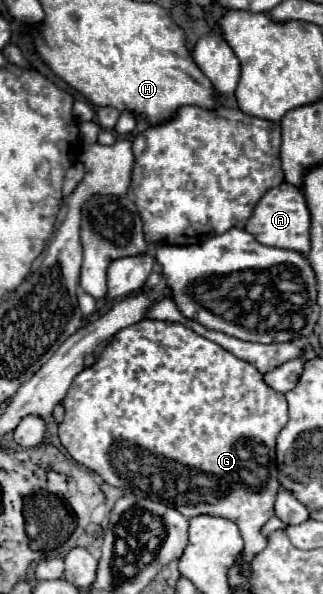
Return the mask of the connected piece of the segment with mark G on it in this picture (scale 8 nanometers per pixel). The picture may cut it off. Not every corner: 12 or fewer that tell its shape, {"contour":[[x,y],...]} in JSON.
{"contour":[[178,322],[116,334],[58,436],[266,548],[284,394]]}

